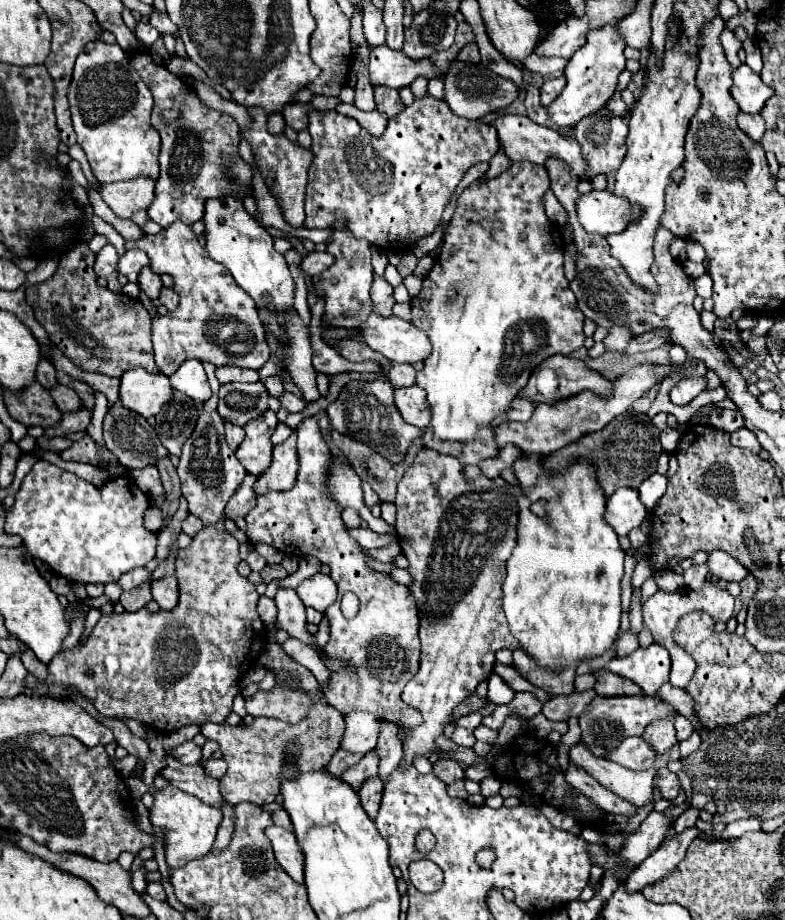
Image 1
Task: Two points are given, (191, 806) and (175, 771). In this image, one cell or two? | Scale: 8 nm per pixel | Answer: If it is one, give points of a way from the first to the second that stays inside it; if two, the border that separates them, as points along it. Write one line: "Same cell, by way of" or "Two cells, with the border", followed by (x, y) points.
Two cells, with the border (170, 784), (190, 795), (198, 797), (198, 799), (201, 799), (210, 807), (221, 808)

